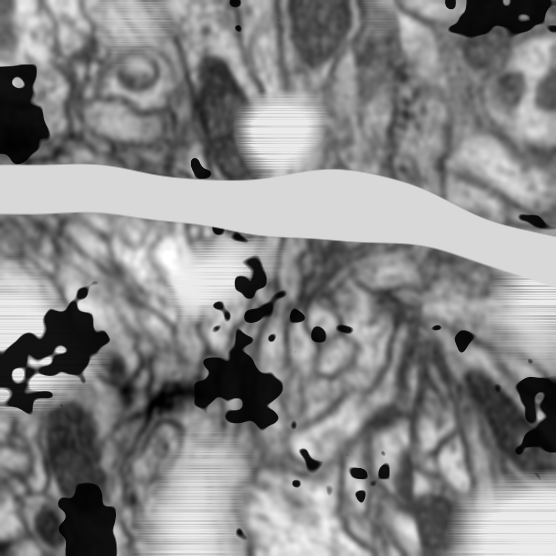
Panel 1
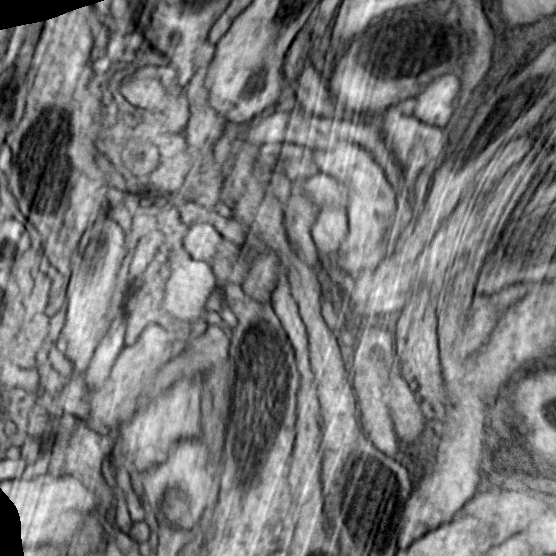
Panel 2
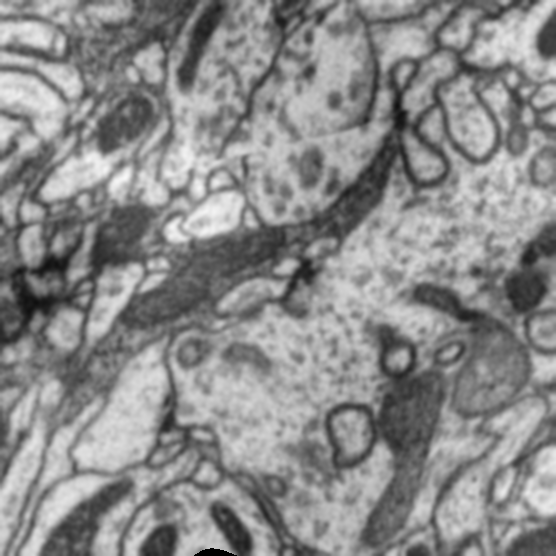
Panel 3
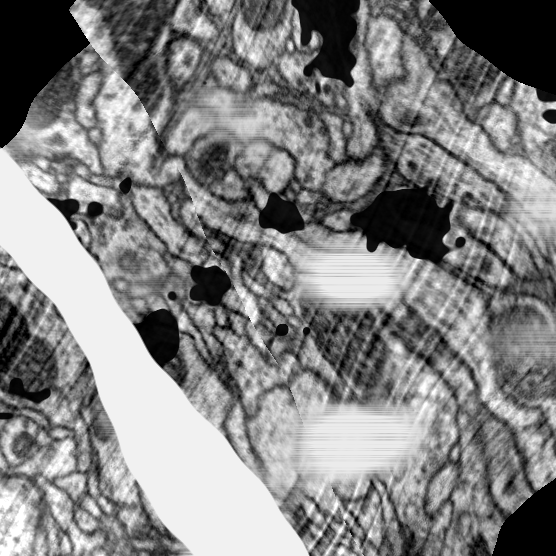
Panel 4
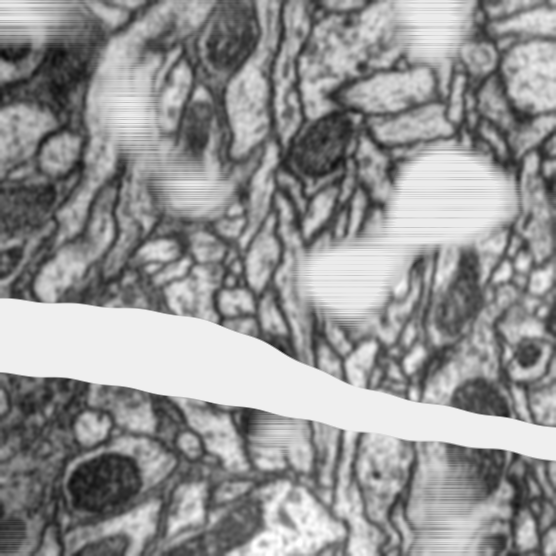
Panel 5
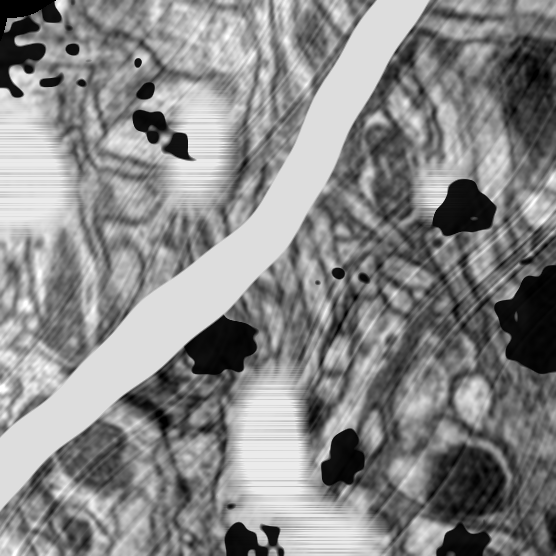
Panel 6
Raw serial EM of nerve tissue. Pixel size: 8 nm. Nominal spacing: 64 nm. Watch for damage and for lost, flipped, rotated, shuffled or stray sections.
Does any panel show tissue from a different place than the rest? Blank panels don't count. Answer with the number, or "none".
3

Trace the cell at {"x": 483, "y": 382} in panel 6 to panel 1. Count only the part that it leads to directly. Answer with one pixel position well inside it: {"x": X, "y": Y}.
{"x": 451, "y": 463}

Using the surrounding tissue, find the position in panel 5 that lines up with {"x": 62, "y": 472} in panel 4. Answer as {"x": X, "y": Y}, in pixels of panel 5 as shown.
{"x": 523, "y": 302}

